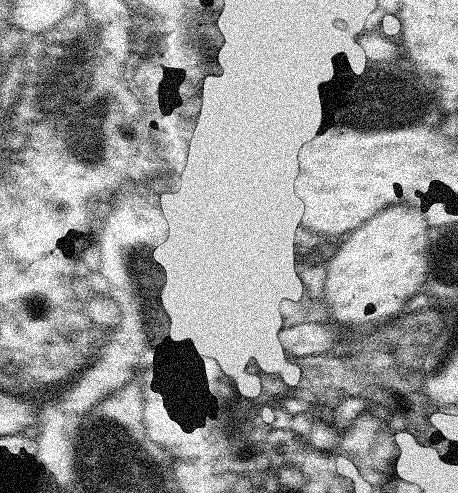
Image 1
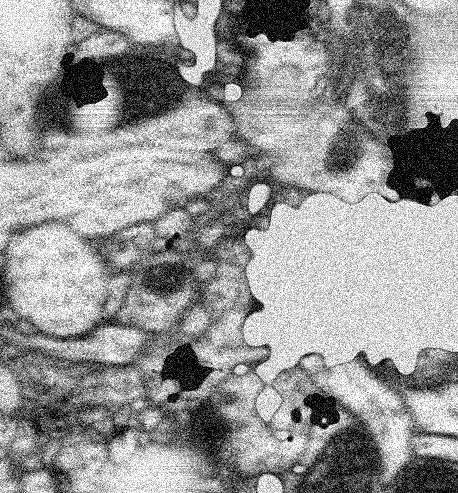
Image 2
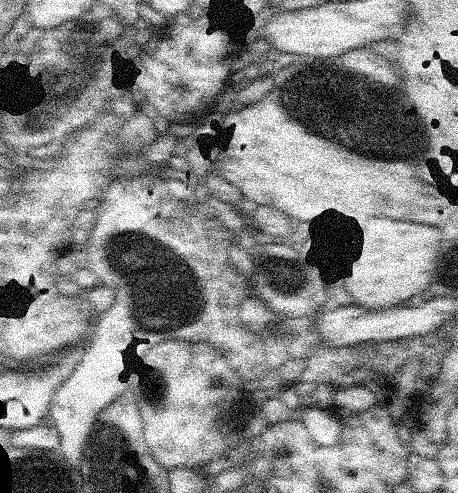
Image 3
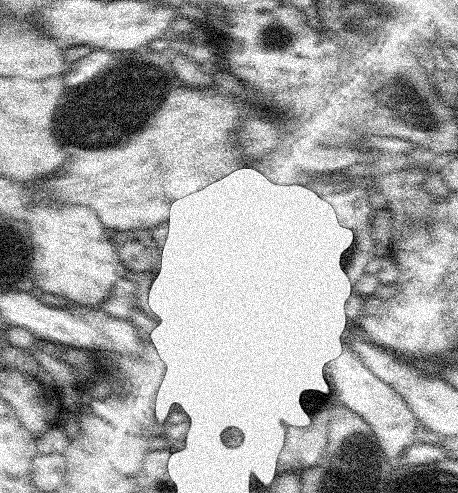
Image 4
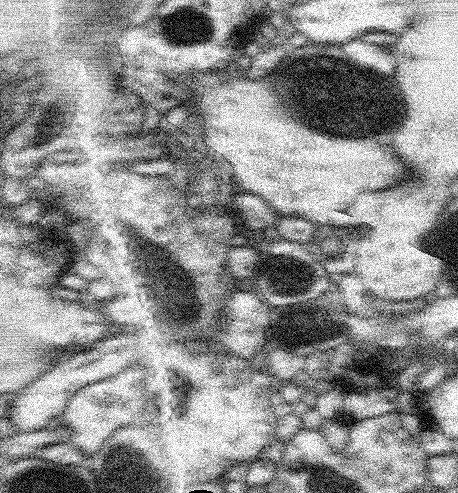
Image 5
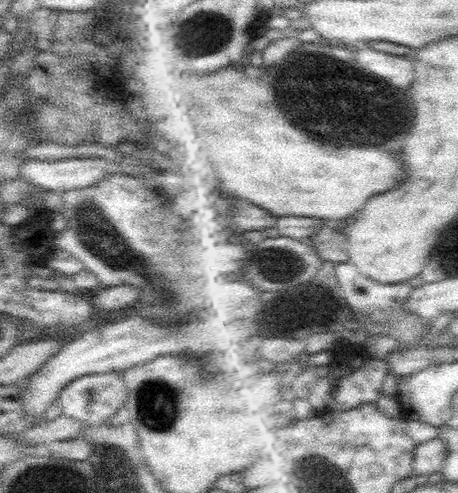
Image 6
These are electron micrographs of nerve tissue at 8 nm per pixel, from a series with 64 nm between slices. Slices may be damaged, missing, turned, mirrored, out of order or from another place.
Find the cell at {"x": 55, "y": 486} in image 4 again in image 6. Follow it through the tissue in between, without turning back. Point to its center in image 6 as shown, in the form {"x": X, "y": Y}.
{"x": 429, "y": 459}

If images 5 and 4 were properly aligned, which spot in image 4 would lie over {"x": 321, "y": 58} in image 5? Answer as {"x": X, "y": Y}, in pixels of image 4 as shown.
{"x": 128, "y": 64}

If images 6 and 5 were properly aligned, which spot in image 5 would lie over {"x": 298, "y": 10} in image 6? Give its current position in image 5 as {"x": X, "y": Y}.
{"x": 294, "y": 15}

